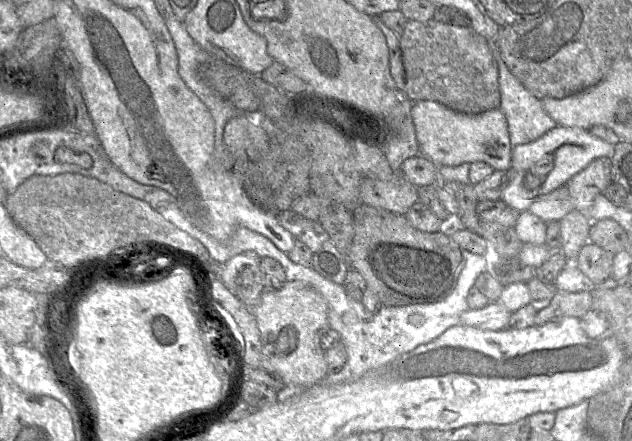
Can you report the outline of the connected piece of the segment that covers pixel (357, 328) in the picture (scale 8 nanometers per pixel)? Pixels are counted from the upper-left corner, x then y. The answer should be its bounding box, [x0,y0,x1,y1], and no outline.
[287,251,491,384]

